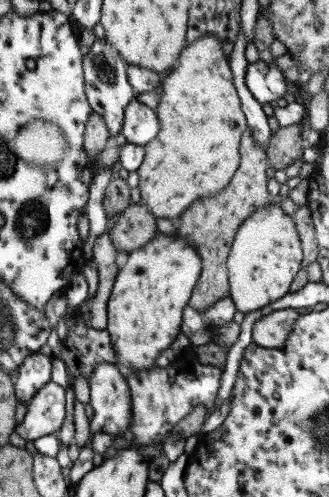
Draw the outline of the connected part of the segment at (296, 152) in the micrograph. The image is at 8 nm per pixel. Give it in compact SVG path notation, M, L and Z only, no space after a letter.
M301 123L280 127L271 134L266 145L268 165L273 169L287 169L303 157L306 143L301 135Z

